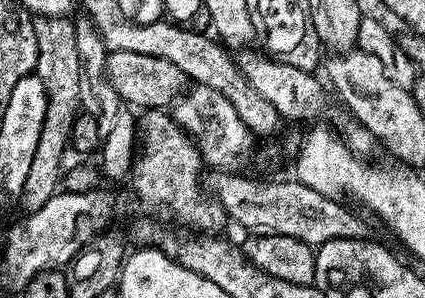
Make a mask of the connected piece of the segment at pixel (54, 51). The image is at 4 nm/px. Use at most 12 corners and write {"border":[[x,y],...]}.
{"border":[[67,17],[35,19],[35,73],[46,120],[19,209],[38,212],[62,186],[81,113],[82,75]]}

